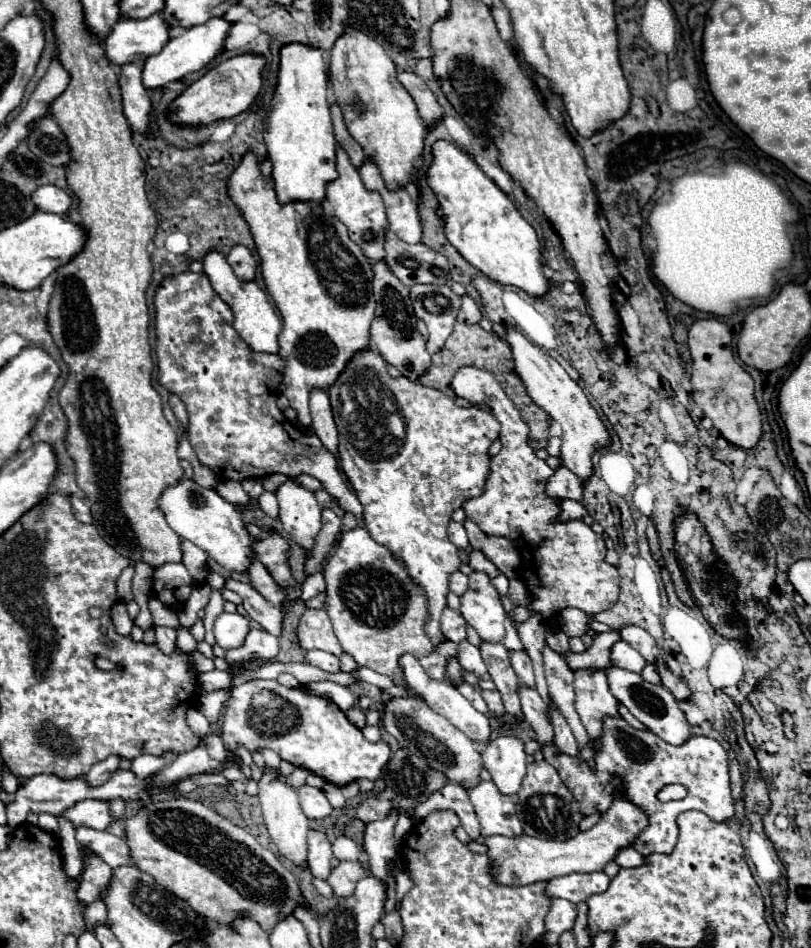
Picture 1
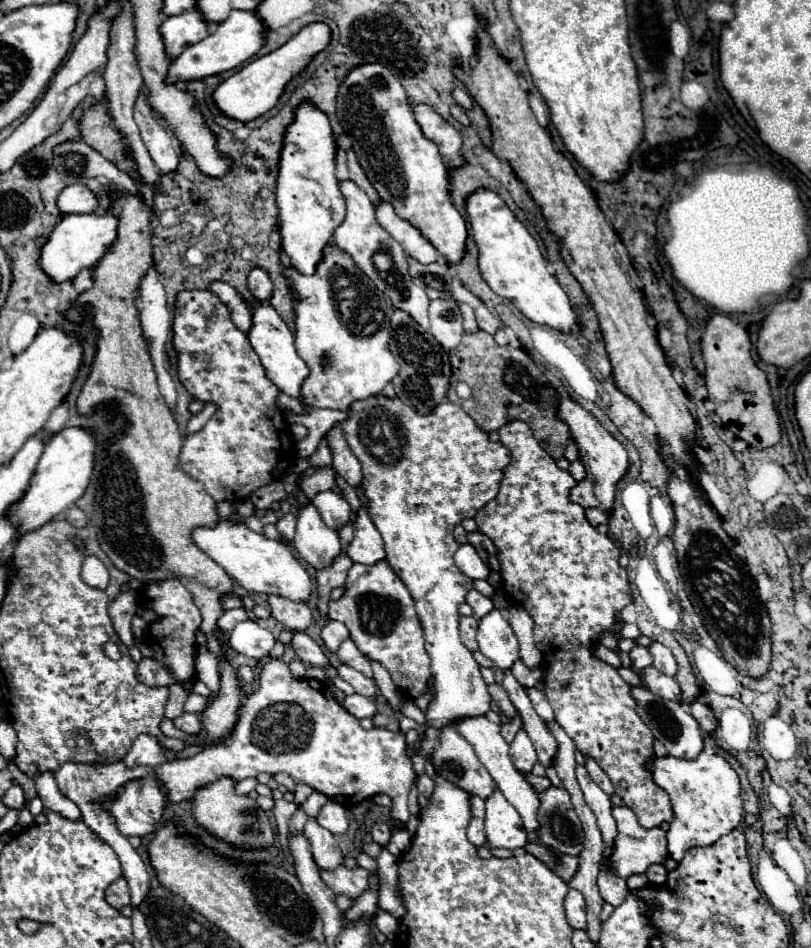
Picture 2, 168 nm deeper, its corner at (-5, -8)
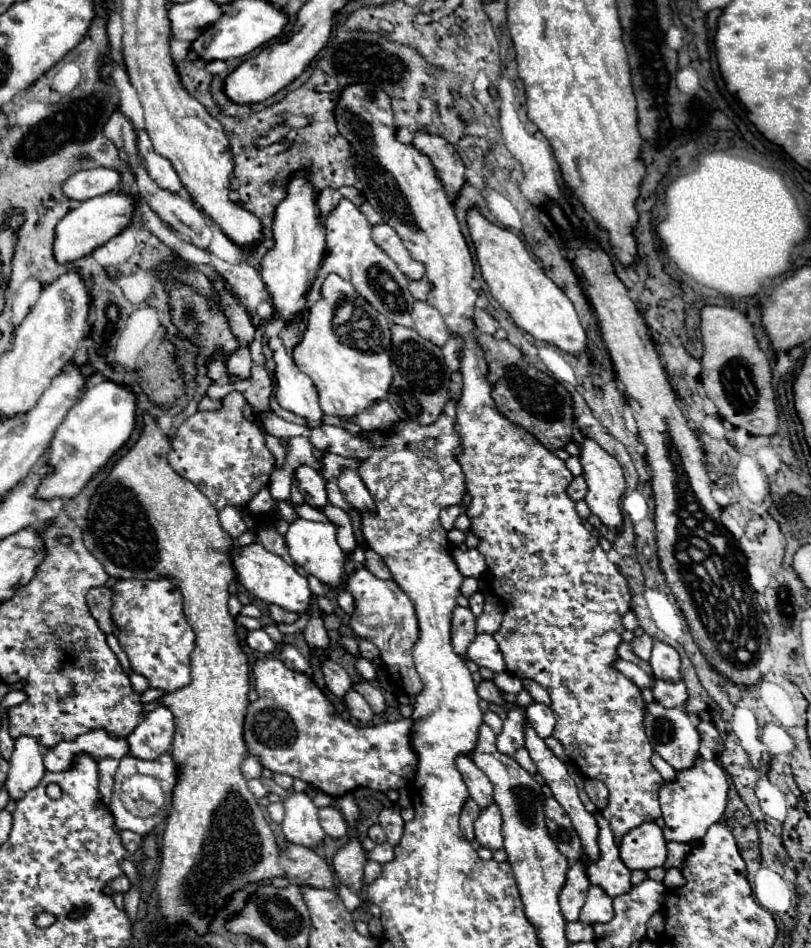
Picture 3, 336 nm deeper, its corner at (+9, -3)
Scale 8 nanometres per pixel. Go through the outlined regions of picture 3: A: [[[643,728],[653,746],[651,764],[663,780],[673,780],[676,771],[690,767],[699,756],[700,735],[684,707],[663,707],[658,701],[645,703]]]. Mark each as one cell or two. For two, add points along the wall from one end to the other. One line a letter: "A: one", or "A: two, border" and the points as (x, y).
A: two, border (654, 752), (664, 758), (676, 770)

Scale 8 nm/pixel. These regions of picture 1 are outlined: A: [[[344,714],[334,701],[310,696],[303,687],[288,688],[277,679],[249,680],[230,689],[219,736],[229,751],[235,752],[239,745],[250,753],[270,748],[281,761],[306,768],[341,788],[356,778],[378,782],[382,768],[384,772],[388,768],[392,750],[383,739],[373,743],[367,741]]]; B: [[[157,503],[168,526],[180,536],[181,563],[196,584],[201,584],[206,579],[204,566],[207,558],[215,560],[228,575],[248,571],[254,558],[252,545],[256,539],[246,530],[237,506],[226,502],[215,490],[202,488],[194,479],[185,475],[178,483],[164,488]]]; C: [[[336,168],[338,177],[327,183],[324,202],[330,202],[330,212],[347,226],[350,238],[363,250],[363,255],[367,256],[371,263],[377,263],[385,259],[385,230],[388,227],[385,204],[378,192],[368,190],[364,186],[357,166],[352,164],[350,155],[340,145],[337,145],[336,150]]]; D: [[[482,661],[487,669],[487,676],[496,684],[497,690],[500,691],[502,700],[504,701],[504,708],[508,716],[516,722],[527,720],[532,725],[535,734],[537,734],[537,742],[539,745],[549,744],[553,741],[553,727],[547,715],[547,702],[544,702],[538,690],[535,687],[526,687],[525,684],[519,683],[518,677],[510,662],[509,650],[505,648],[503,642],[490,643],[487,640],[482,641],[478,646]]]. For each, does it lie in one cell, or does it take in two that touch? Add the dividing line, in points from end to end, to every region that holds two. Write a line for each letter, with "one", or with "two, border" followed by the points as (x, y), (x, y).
A: one
B: two, border (181, 539), (188, 539), (209, 557)
C: one
D: two, border (521, 684), (516, 689), (516, 692), (520, 709), (525, 719)

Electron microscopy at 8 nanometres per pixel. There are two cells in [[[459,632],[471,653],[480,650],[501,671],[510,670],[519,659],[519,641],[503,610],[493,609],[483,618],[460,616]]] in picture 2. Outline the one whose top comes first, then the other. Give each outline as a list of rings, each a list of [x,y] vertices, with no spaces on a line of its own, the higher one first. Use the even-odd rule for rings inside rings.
[[[493,609],[480,618],[476,639],[478,650],[501,671],[510,670],[519,659],[519,641],[503,610]]]
[[[475,615],[460,616],[460,638],[463,642],[463,645],[465,645],[471,653],[474,653],[478,650],[476,635],[479,622],[480,618],[475,617]]]

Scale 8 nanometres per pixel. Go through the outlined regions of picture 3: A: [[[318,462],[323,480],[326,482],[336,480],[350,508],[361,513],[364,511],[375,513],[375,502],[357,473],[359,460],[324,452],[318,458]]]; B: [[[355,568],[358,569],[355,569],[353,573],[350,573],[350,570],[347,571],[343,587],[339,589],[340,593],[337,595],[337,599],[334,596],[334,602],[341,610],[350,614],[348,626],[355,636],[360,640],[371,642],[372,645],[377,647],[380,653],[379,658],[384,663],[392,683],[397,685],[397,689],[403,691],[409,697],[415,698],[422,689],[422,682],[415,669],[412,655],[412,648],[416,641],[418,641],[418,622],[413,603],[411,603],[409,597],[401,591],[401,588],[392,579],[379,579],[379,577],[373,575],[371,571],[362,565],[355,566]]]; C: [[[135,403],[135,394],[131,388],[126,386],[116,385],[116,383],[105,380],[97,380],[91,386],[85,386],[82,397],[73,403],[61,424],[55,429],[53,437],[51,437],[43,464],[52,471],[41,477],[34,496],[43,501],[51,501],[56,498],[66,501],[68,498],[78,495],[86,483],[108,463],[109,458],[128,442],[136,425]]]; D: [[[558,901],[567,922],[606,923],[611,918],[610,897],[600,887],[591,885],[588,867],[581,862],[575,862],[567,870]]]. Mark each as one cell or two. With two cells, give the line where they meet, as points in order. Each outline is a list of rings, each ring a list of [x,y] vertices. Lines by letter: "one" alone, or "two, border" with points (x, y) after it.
A: two, border (356, 470), (343, 467), (335, 477), (336, 479)
B: two, border (342, 587), (352, 597), (353, 608), (349, 613)
C: one
D: two, border (591, 885), (586, 891), (584, 902), (579, 911), (579, 919)

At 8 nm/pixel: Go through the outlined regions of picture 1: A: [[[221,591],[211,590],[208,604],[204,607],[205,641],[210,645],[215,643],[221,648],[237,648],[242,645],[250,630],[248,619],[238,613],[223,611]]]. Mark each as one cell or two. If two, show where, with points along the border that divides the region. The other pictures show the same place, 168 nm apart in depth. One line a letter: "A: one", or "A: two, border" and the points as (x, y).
A: two, border (223, 612), (213, 621), (212, 633), (215, 642)

